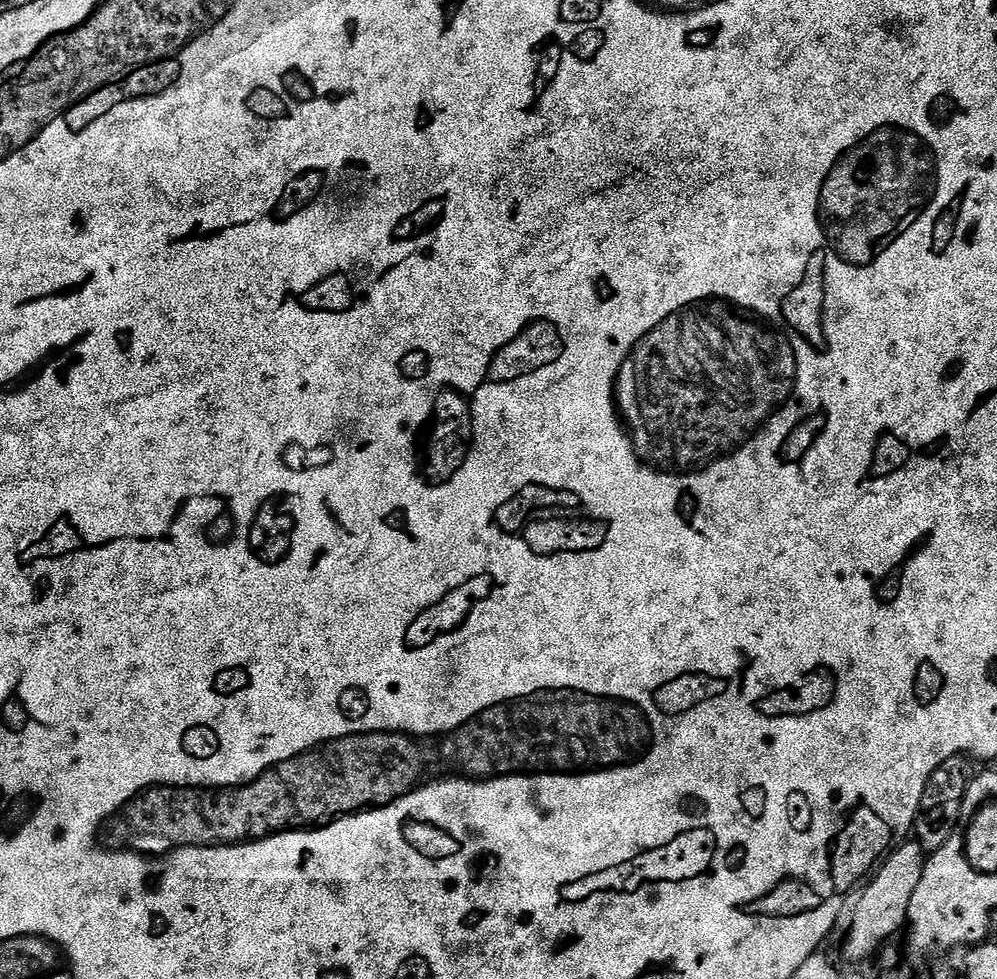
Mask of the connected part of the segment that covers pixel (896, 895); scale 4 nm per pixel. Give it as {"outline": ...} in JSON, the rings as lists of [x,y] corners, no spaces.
{"outline":[[[905,842],[893,848],[884,857],[879,867],[871,873],[870,879],[863,885],[864,893],[856,900],[856,909],[852,912],[852,925],[849,926],[848,937],[844,940],[846,959],[868,960],[872,955],[873,959],[891,941],[888,939],[899,928],[901,931],[907,925],[910,902],[914,898],[918,882],[922,882],[925,863],[926,853],[916,842]]]}

